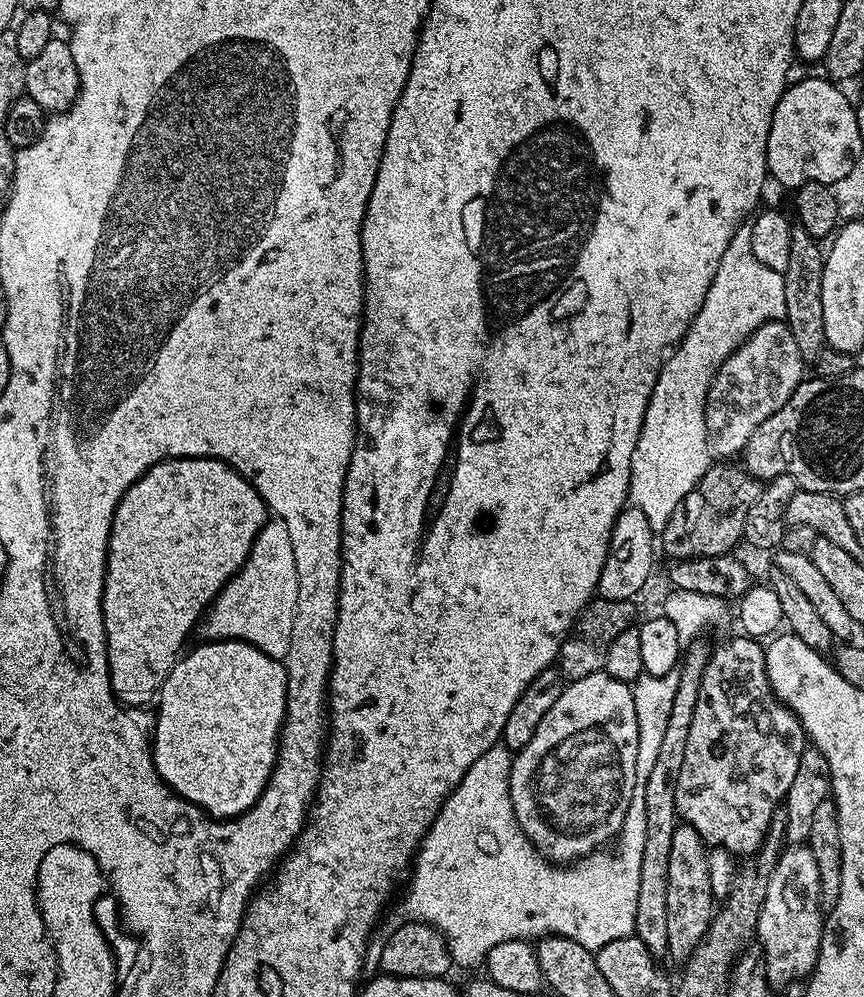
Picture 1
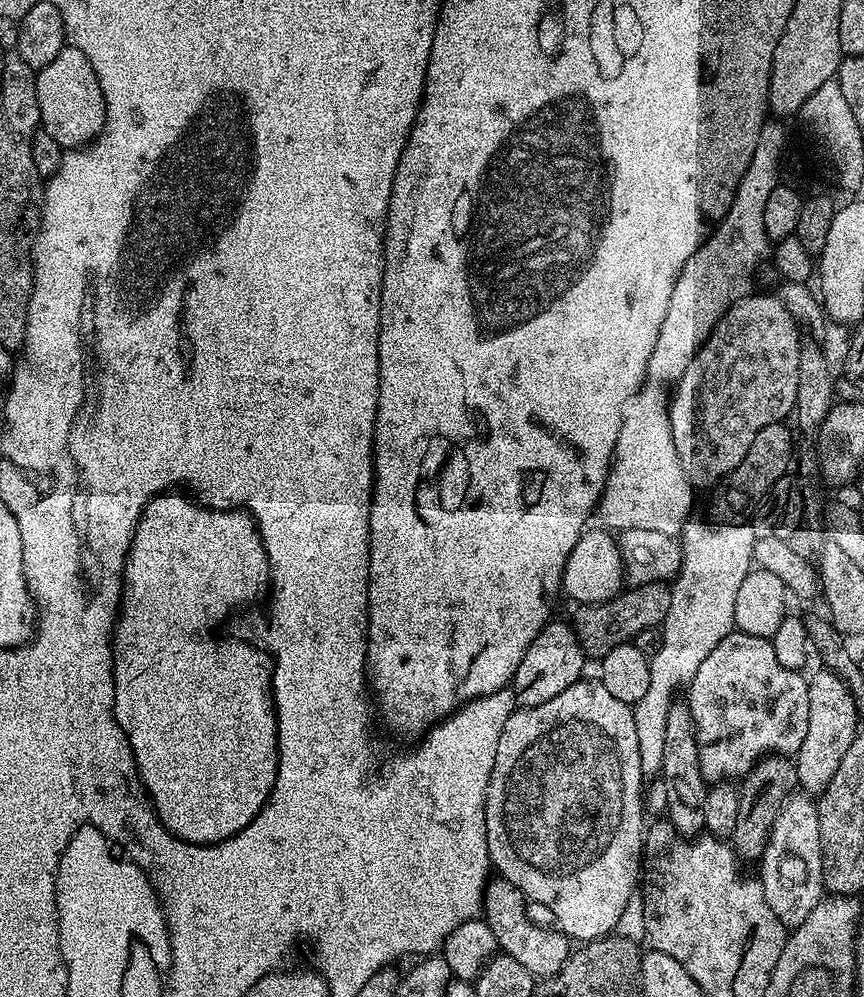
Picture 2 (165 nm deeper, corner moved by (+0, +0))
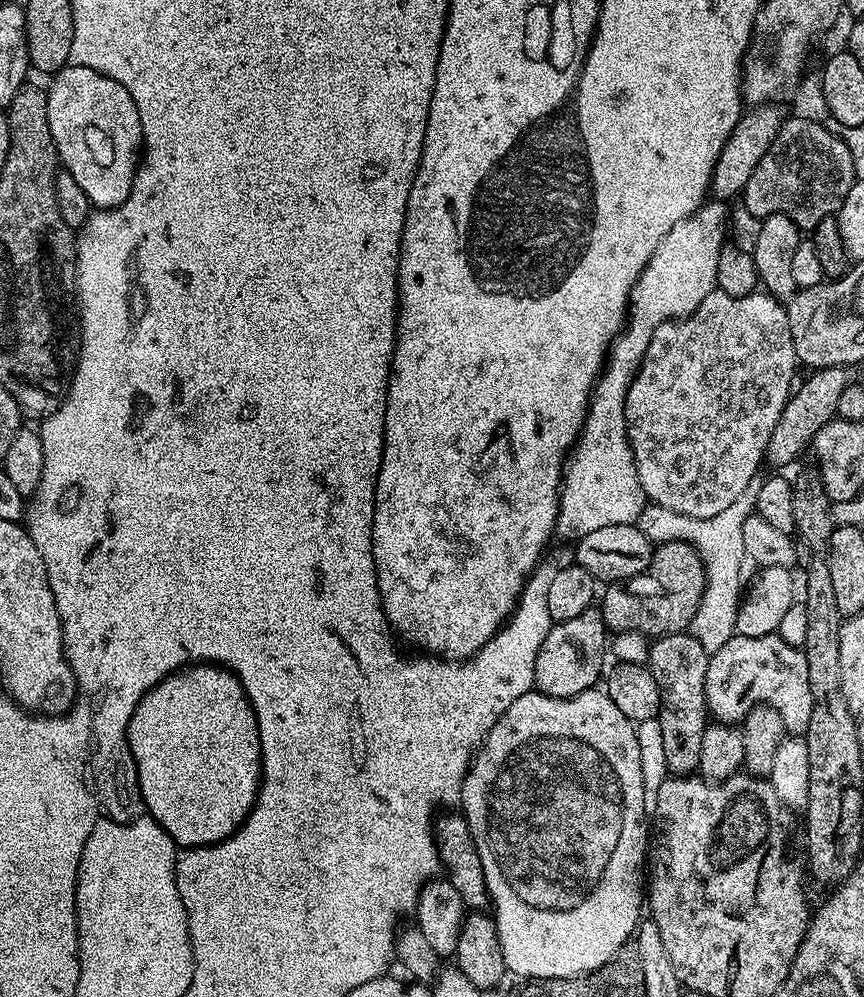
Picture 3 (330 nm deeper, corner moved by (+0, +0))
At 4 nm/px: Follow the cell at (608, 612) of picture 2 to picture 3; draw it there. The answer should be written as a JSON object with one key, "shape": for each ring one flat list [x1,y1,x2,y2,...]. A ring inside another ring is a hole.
{"shape":[[684,541,666,542,653,551,652,561,643,576,612,582,605,587,608,588,605,592,603,589,598,607,604,616,604,627,611,631,613,628,616,634,639,634,649,638,685,631,702,602,707,584,698,550]]}

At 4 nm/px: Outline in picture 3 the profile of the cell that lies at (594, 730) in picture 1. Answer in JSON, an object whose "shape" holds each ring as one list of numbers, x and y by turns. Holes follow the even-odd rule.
{"shape":[[599,687,587,688,582,694,574,694,570,698,554,698,553,696,544,696,541,692,535,690,522,694,522,698,518,698,518,702,514,702,514,706,510,706,510,710,506,710,506,714,502,714,502,718,498,718,498,722,494,722,494,726,488,731,488,736,484,739,480,749,476,751,476,755,472,758,472,763,468,765,468,773,464,779,464,785,460,791,459,807,462,809,462,815,468,821,470,826,470,834,474,834,474,842,478,846,478,858,482,858,482,872,486,874,486,886,488,887,488,899,491,907,496,907,494,911,494,919,496,921,496,933,498,934,498,942,502,946,502,958,504,959,505,969,509,973,512,972,516,976,525,976,525,981,534,980,553,980,554,978,570,978,571,976,583,976,586,972,598,970,606,962,610,962,616,957,617,952,633,939,634,933,642,919,642,909,646,904,646,857,648,854,648,841,650,839,650,828,646,823,646,813,644,810,644,787,642,786,642,762,640,761,640,751,638,750,638,738,633,721,626,718,626,714,622,714,622,710,618,710,618,706,614,706,612,699,608,697,607,691,601,690]]}

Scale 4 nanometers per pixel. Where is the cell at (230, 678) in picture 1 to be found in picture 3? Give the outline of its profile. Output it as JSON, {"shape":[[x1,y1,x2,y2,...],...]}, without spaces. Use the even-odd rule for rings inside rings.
{"shape":[[210,663,194,664,180,669,160,680,138,702,134,714,128,723,128,745,132,751,132,757,136,763,136,777,140,783,140,798,147,815,159,822,164,827,164,832,181,849,207,848,227,840,241,824,244,823,254,805,256,795,260,792,260,739,258,738,258,722,252,709,252,703,248,701,248,691,240,684,240,680,227,668,221,668]]}

